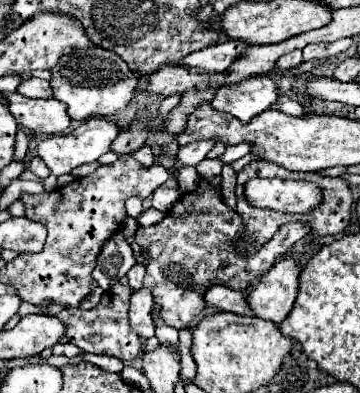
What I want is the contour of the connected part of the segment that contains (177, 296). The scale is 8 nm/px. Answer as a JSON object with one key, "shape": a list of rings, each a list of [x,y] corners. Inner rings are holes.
{"shape":[[[205,178],[199,180],[197,190],[187,192],[183,198],[177,200],[161,222],[153,226],[139,226],[135,232],[135,242],[149,248],[151,254],[143,286],[151,290],[153,302],[161,308],[159,312],[151,312],[151,316],[159,316],[167,326],[179,332],[191,328],[191,322],[195,320],[195,302],[203,302],[205,290],[209,290],[211,284],[233,286],[235,290],[243,292],[249,290],[257,284],[259,276],[275,264],[277,256],[283,256],[295,242],[309,234],[309,224],[283,224],[277,234],[263,244],[263,250],[249,258],[239,258],[231,248],[231,238],[235,238],[239,232],[239,214],[223,202],[221,188],[211,186]],[[181,302],[185,308],[183,316]]]}

